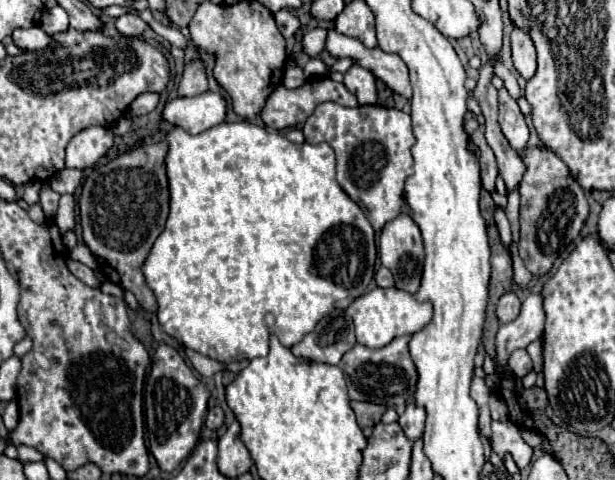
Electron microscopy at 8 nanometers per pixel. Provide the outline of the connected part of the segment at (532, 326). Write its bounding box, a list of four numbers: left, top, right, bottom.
[497,294,545,364]

